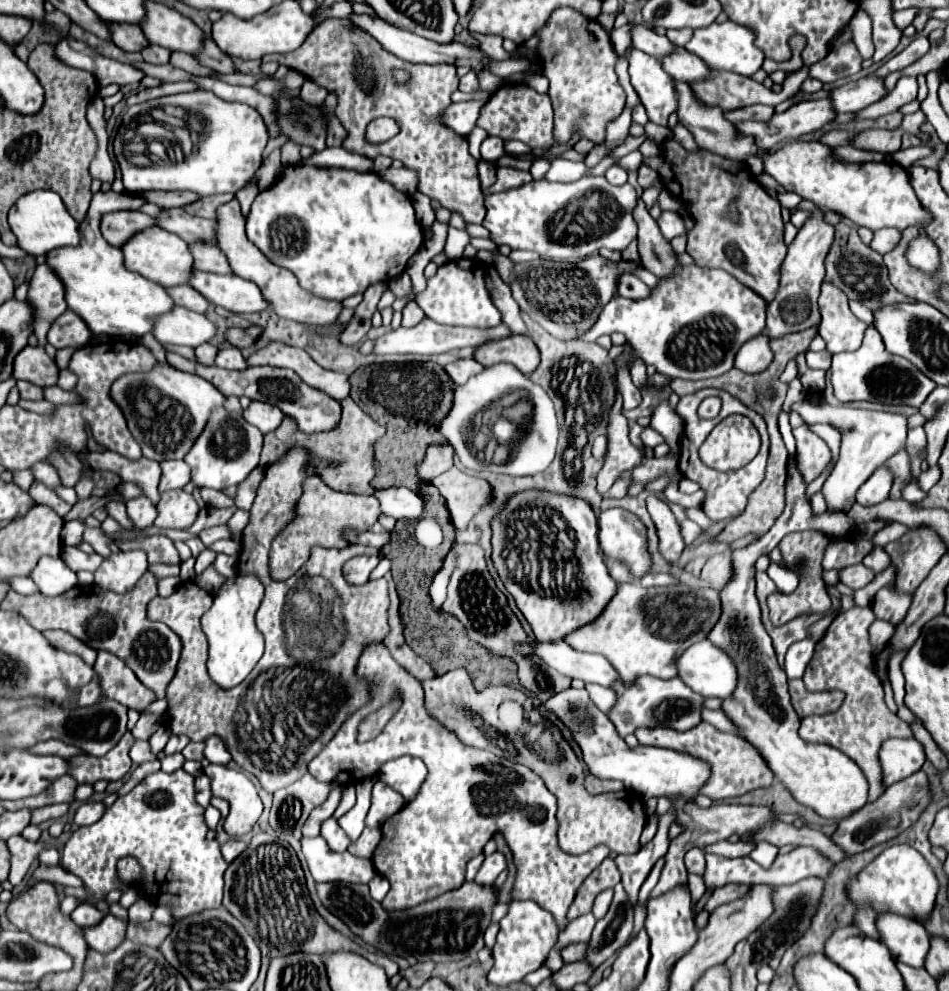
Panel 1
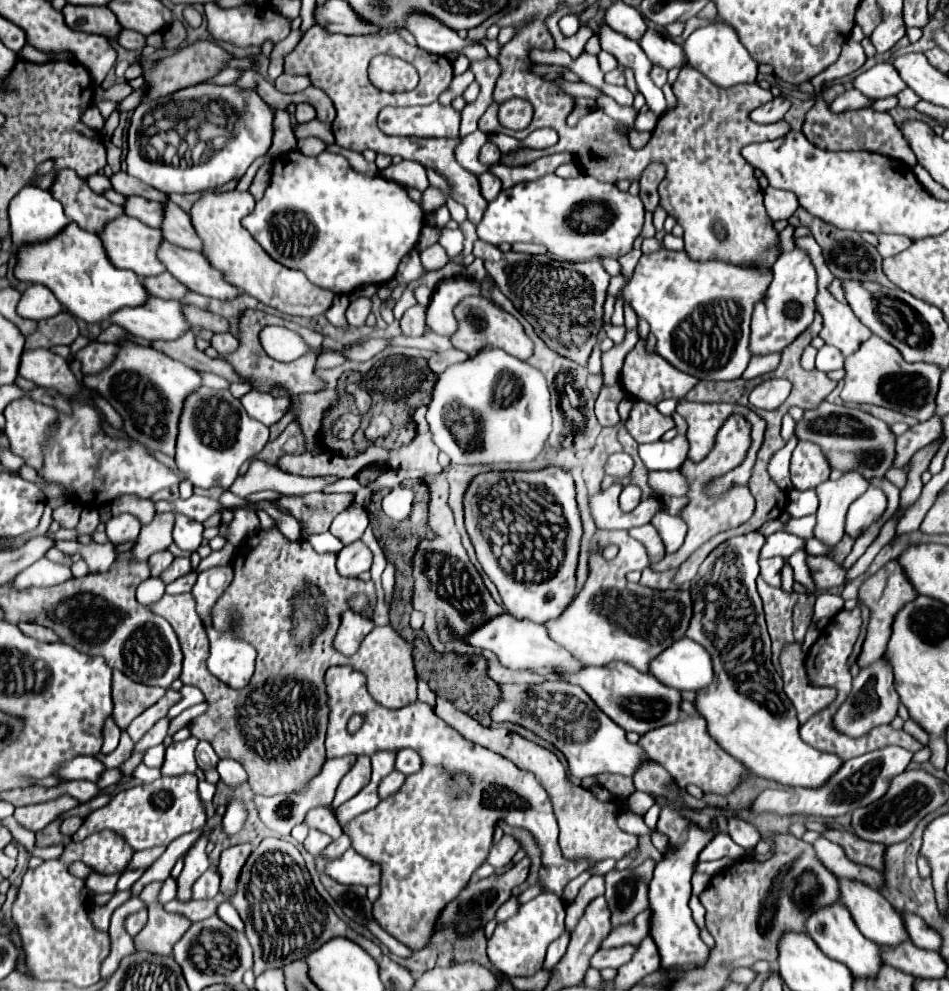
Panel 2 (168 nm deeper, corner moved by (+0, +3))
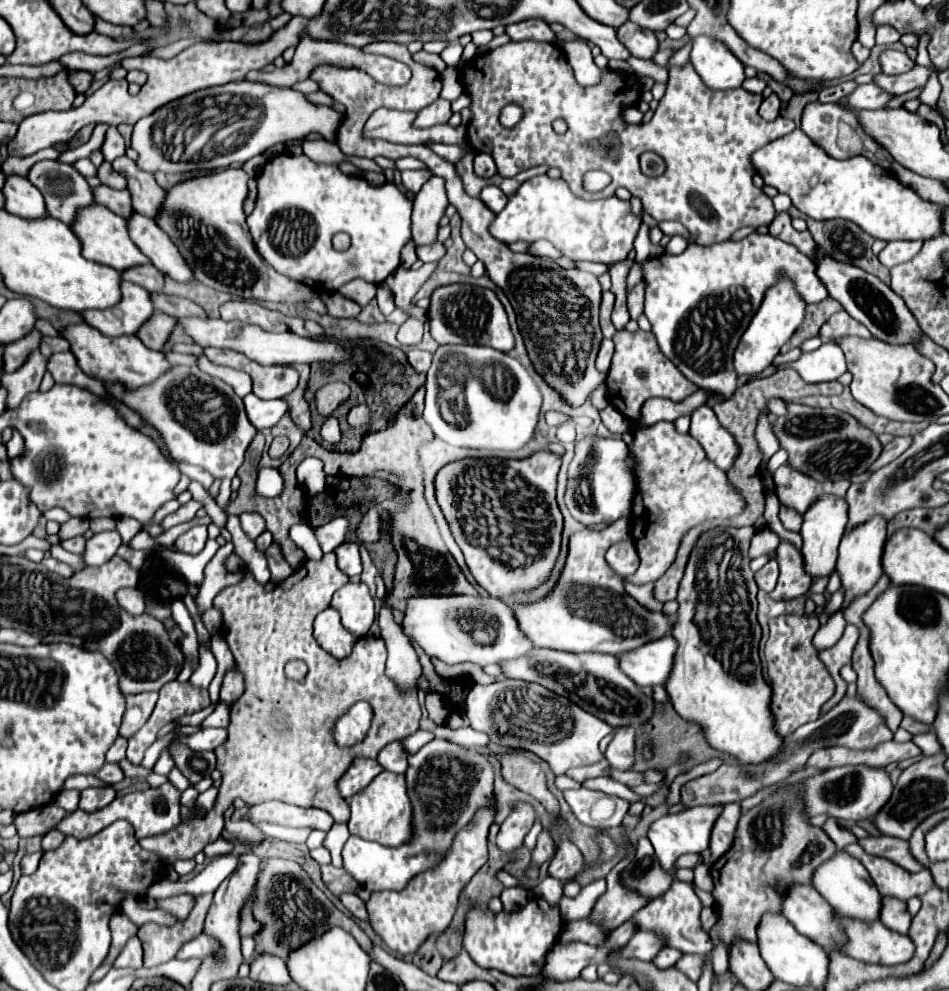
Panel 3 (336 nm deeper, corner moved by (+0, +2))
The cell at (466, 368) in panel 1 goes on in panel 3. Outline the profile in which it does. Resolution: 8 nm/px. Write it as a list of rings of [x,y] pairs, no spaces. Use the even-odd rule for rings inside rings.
[[[411,349],[411,351],[407,353],[407,359],[409,359],[409,363],[413,365],[413,369],[415,369],[417,373],[425,373],[425,371],[429,371],[429,363],[431,363],[431,359],[433,359],[433,353],[421,351],[421,349]]]

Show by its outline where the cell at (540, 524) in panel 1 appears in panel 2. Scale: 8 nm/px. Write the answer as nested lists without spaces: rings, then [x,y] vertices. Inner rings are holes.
[[[547,466],[541,470],[505,470],[505,472],[483,472],[477,474],[463,496],[465,530],[475,548],[477,560],[483,572],[497,586],[503,606],[517,618],[529,618],[543,624],[547,618],[557,618],[575,596],[575,568],[581,540],[581,518],[575,502],[575,484],[567,470],[559,466]],[[491,534],[495,538],[491,538]],[[495,540],[495,542],[493,542]],[[493,546],[501,546],[501,558]],[[505,546],[511,546],[511,554],[505,556]]]

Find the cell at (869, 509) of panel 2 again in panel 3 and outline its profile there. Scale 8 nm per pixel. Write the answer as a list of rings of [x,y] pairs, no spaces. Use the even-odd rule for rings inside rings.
[[[875,517],[869,519],[853,529],[849,529],[839,545],[839,559],[837,559],[837,573],[841,575],[841,585],[845,587],[845,603],[847,607],[857,595],[867,593],[879,579],[883,567],[881,567],[881,557],[883,557],[883,547],[887,539],[887,519],[885,517]]]

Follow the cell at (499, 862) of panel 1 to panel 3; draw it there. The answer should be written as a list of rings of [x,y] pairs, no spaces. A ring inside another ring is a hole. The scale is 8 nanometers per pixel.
[[[527,803],[517,805],[517,809],[503,821],[499,835],[497,835],[497,847],[505,853],[513,853],[523,845],[525,835],[535,823],[535,813],[533,807]]]

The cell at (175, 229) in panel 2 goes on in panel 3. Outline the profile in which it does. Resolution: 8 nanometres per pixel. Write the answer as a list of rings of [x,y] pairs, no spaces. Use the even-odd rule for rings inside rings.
[[[125,155],[113,161],[113,169],[129,181],[129,191],[133,195],[133,209],[155,221],[165,203],[165,195],[167,195],[165,189],[157,185],[153,175],[141,171],[135,165],[135,161],[131,161]]]

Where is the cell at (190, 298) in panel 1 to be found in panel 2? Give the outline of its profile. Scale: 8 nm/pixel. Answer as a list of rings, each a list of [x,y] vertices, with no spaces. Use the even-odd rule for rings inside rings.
[[[163,272],[159,276],[151,276],[151,278],[143,278],[141,284],[145,286],[145,290],[151,296],[163,298],[163,300],[181,300],[187,292],[187,288],[177,282],[169,272]]]

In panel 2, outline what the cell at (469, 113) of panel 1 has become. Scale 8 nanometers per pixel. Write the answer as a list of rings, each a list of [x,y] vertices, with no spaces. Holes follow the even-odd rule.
[[[433,102],[413,108],[383,108],[377,126],[387,136],[415,138],[459,138],[461,114],[453,106]]]

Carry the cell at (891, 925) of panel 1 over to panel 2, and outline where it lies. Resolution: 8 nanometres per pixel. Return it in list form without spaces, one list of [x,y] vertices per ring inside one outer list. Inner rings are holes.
[[[841,878],[839,880],[839,902],[851,912],[853,922],[857,922],[861,934],[869,940],[873,940],[879,946],[897,946],[901,942],[907,940],[907,932],[905,932],[905,924],[901,914],[871,886],[857,882],[857,880],[847,880]]]

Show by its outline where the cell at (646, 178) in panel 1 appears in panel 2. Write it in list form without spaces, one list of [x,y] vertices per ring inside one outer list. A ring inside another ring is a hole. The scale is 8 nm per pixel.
[[[651,162],[643,176],[641,176],[641,200],[645,210],[655,212],[657,204],[659,204],[659,194],[657,194],[657,186],[659,182],[665,178],[665,166],[661,162]]]

